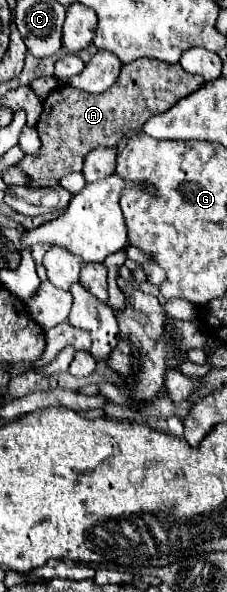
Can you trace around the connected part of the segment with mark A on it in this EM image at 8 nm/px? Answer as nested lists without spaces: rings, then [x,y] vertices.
[[[135,59],[123,65],[117,83],[101,93],[91,95],[75,87],[57,87],[45,101],[37,121],[37,131],[43,141],[37,157],[25,155],[17,167],[31,177],[31,187],[55,187],[63,175],[81,171],[85,155],[97,147],[117,147],[125,135],[141,131],[147,119],[165,113],[177,101],[197,91],[205,79],[191,75],[179,63],[171,65],[157,59]]]

